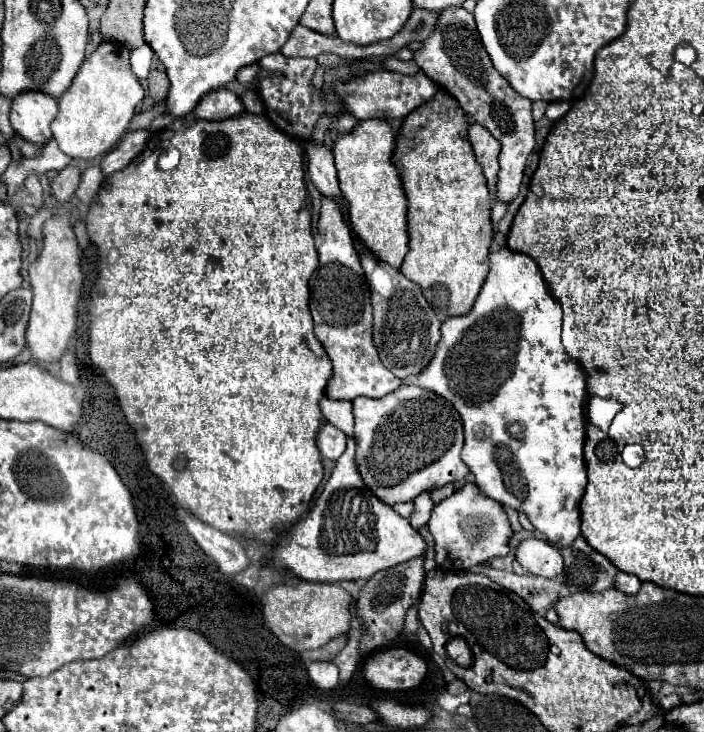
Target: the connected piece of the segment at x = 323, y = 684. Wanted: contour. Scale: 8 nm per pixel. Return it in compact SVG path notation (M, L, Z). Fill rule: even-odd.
M311 662L309 664L309 678L321 690L331 690L339 684L339 668L333 662Z

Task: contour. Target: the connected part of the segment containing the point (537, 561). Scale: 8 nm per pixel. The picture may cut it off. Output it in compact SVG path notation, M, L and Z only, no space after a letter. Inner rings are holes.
M527 538L523 544L519 544L517 562L529 574L543 578L555 578L563 572L563 556L559 548L537 538Z

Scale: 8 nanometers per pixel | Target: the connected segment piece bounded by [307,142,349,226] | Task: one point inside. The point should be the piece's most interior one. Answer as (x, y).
(322, 170)

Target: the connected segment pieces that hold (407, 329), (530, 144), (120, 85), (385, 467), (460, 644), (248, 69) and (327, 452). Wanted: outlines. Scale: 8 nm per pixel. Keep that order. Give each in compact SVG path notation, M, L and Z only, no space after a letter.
M353 240L353 246L359 254L361 266L365 270L365 276L371 278L375 268L383 268L391 280L393 280L393 290L391 296L371 296L371 304L373 304L373 342L375 348L379 350L379 358L381 362L401 380L409 378L409 376L419 376L425 366L431 362L437 344L441 340L439 334L439 318L435 316L435 312L431 310L429 302L425 300L419 284L407 280L401 270L391 268L387 262L377 260L371 252L367 252L367 248L359 242Z
M453 6L441 12L431 36L421 44L413 56L415 64L445 92L449 92L465 114L473 116L477 124L487 128L491 136L501 142L499 152L499 182L497 182L497 200L511 202L523 180L523 170L527 156L535 148L535 126L531 118L531 100L519 96L507 80L495 72L475 26L473 16L461 8Z
M103 42L83 62L69 92L61 96L59 114L51 124L53 138L71 158L93 160L95 156L107 154L125 134L143 96L145 90L129 66L129 50L115 42Z
M403 384L383 398L359 396L353 400L355 416L355 460L359 472L385 504L409 502L423 490L433 490L445 484L465 480L469 468L461 460L463 424L451 402L431 390Z
M453 638L453 660L459 666L469 666L471 664L471 650L463 638Z
M251 64L251 66L243 66L241 70L239 70L239 82L241 84L251 84L253 80L255 80L255 76L257 76L257 72L259 72L259 64Z
M323 424L317 436L317 446L323 458L337 460L345 452L345 434L333 424Z

